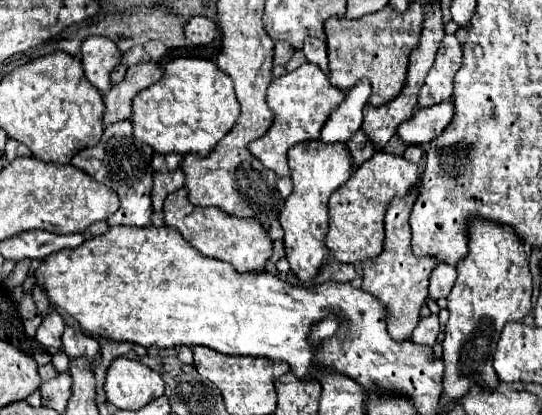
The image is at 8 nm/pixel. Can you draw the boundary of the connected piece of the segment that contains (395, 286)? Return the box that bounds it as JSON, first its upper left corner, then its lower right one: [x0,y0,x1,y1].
[363,188,437,342]

